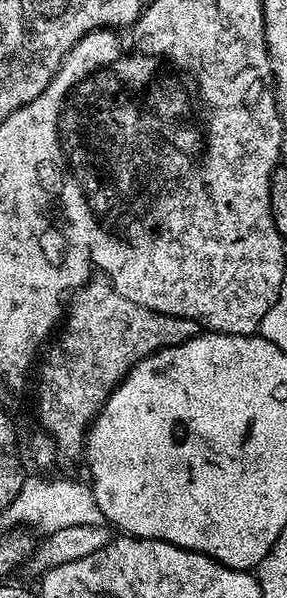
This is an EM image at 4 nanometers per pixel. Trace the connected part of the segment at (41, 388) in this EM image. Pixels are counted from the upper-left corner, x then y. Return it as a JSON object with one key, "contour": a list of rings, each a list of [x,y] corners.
{"contour":[[[89,278],[88,282],[73,291],[67,300],[66,314],[55,336],[56,344],[54,339],[51,346],[43,352],[38,363],[40,376],[36,379],[36,415],[44,426],[43,434],[52,440],[57,452],[63,458],[64,455],[68,459],[76,459],[79,455],[81,458],[86,447],[88,428],[95,421],[96,414],[104,408],[104,402],[110,397],[112,390],[128,376],[130,368],[163,347],[177,347],[197,338],[201,331],[198,321],[190,321],[186,317],[163,315],[154,309],[134,305],[130,297],[122,297],[122,293],[114,289],[109,279]]]}

